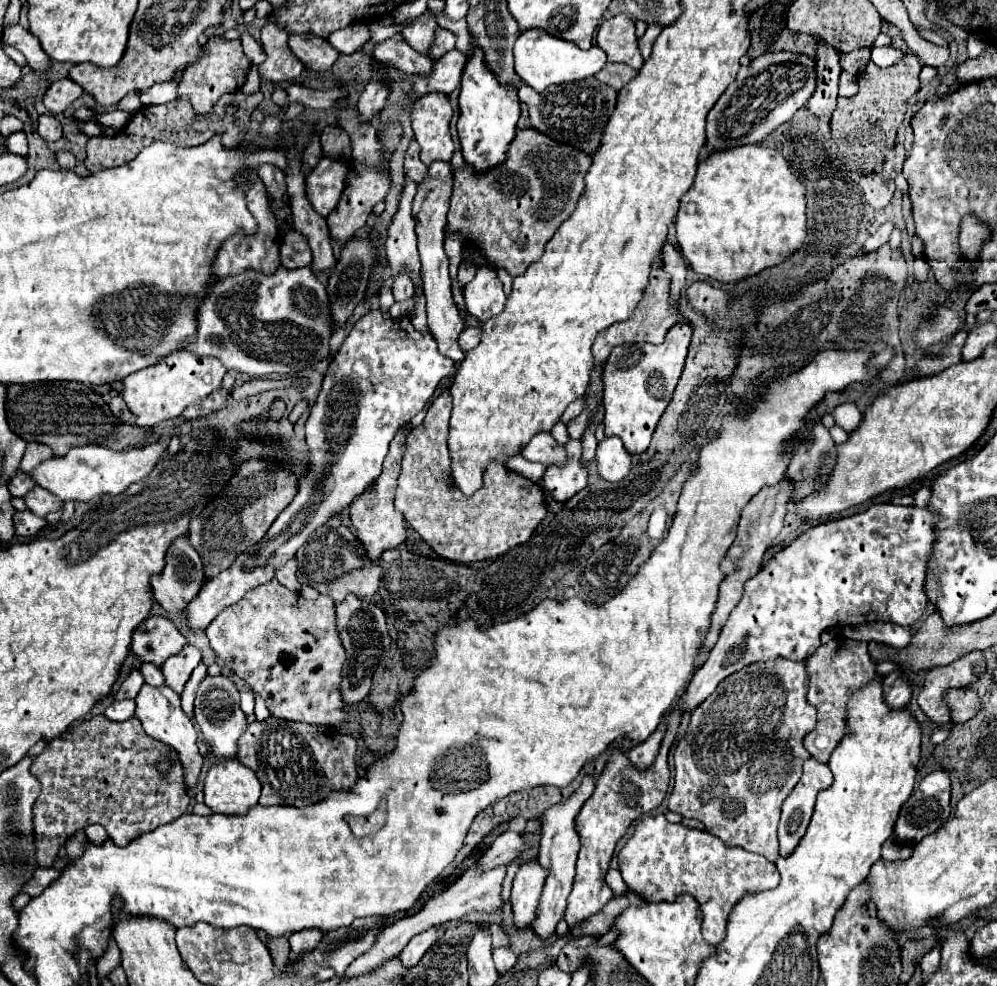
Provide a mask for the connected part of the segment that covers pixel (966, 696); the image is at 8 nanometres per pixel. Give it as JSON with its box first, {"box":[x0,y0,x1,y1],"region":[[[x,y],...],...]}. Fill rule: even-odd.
{"box":[943,690,981,722],"region":[[[947,690],[943,696],[943,702],[951,710],[951,722],[965,722],[973,718],[981,704],[977,694],[967,690]]]}

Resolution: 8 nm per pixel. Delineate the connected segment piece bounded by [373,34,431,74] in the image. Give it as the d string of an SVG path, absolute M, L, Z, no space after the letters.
M395 34L393 38L385 40L381 46L375 48L373 58L379 62L389 62L391 68L399 72L415 72L415 74L427 74L431 70L431 58L417 54L401 34Z

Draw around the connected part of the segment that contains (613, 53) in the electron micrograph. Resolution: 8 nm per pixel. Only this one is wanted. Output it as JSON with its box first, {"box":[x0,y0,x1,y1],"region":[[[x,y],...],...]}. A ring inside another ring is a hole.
{"box":[595,14,643,70],"region":[[[617,14],[609,20],[603,20],[595,40],[597,46],[607,52],[609,62],[623,62],[635,70],[641,68],[643,58],[637,46],[635,22],[629,16]]]}

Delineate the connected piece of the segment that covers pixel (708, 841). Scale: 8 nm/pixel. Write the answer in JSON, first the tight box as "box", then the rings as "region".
{"box":[617,814,779,944],"region":[[[651,814],[643,818],[617,858],[625,884],[631,890],[643,894],[647,900],[671,902],[679,894],[691,894],[701,906],[701,932],[709,944],[721,942],[729,910],[745,892],[767,890],[779,884],[777,866],[767,858],[747,852],[739,846],[725,848],[723,842],[707,830],[671,824],[663,814]]]}

